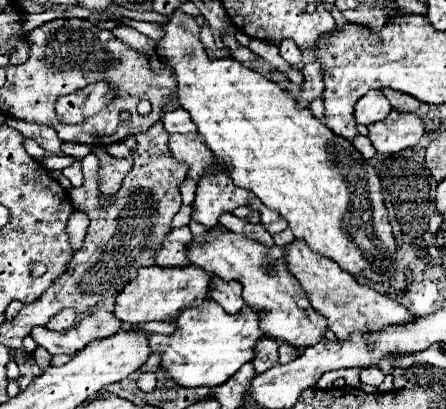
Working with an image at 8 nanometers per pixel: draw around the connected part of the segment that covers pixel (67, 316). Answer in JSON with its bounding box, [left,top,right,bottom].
[45,310,77,330]

